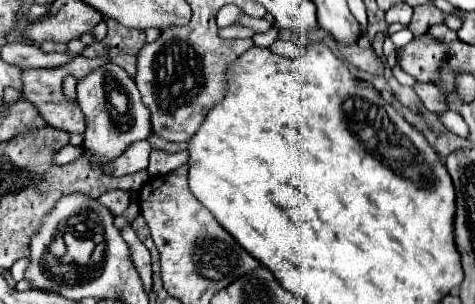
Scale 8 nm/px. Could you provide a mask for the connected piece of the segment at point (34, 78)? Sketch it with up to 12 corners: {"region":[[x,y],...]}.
{"region":[[75,56],[61,68],[21,72],[23,98],[69,134],[85,132],[79,104],[63,96],[67,74],[87,76],[107,60]]}

